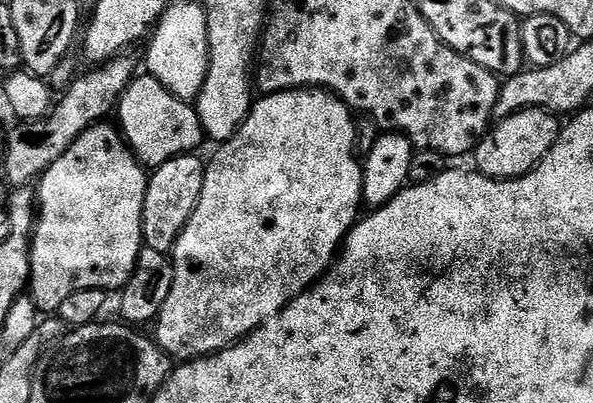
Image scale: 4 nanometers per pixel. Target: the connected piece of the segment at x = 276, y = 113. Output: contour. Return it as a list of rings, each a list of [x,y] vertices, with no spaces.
[[[300,88],[298,90],[282,90],[276,94],[269,94],[252,105],[249,116],[243,126],[227,142],[218,147],[211,162],[206,163],[203,172],[203,187],[201,200],[189,220],[189,224],[181,232],[173,251],[171,263],[171,287],[165,296],[165,304],[159,310],[159,317],[153,323],[153,337],[172,359],[190,360],[192,358],[206,358],[209,354],[216,354],[218,350],[225,350],[243,341],[248,334],[259,329],[265,320],[269,320],[277,312],[281,312],[287,305],[318,282],[329,267],[334,263],[348,234],[351,233],[357,219],[360,217],[359,206],[363,201],[363,162],[355,159],[355,121],[356,115],[351,107],[322,88]]]

